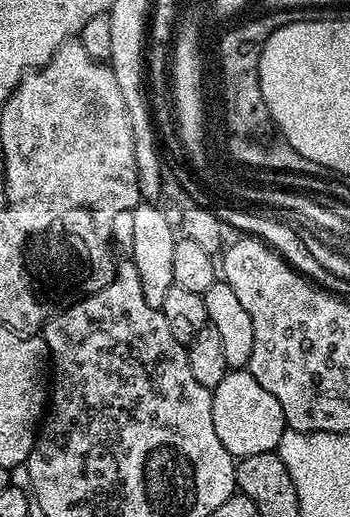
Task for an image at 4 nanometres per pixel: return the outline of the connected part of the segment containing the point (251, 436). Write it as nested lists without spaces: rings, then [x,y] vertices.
[[[230,369],[218,385],[211,388],[212,412],[214,413],[214,430],[218,432],[218,441],[226,445],[226,449],[237,460],[250,457],[254,453],[266,453],[275,451],[277,445],[282,441],[282,433],[286,430],[282,405],[246,369]]]

